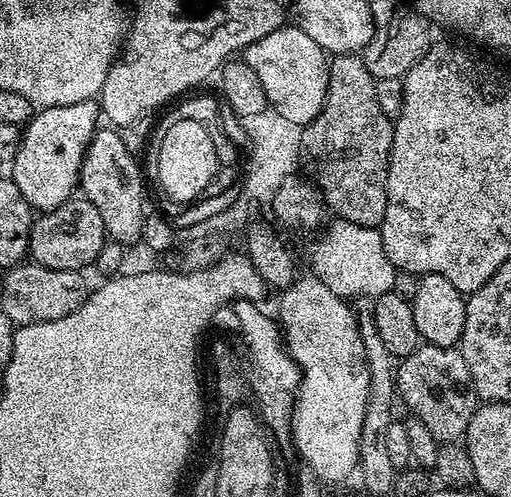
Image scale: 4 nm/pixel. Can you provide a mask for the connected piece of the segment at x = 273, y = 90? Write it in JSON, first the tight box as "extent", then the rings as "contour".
{"extent":[245,26,329,126],"contour":[[[284,26],[273,30],[273,34],[265,34],[265,38],[247,45],[245,63],[253,66],[253,71],[256,72],[261,86],[265,86],[265,98],[268,105],[286,118],[288,125],[306,126],[313,118],[317,118],[325,102],[325,94],[329,86],[329,56],[321,46],[317,46],[317,42],[313,42],[313,38],[309,38],[309,34],[305,34],[305,30],[294,26]]]}

